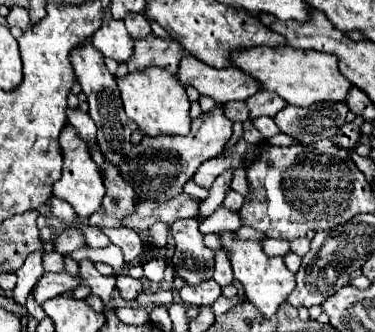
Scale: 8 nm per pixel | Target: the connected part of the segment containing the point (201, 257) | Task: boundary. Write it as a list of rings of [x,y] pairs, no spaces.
[[[179,219],[171,225],[175,239],[175,265],[177,277],[183,277],[189,285],[213,277],[213,251],[203,245],[203,235],[199,231],[199,221]]]

